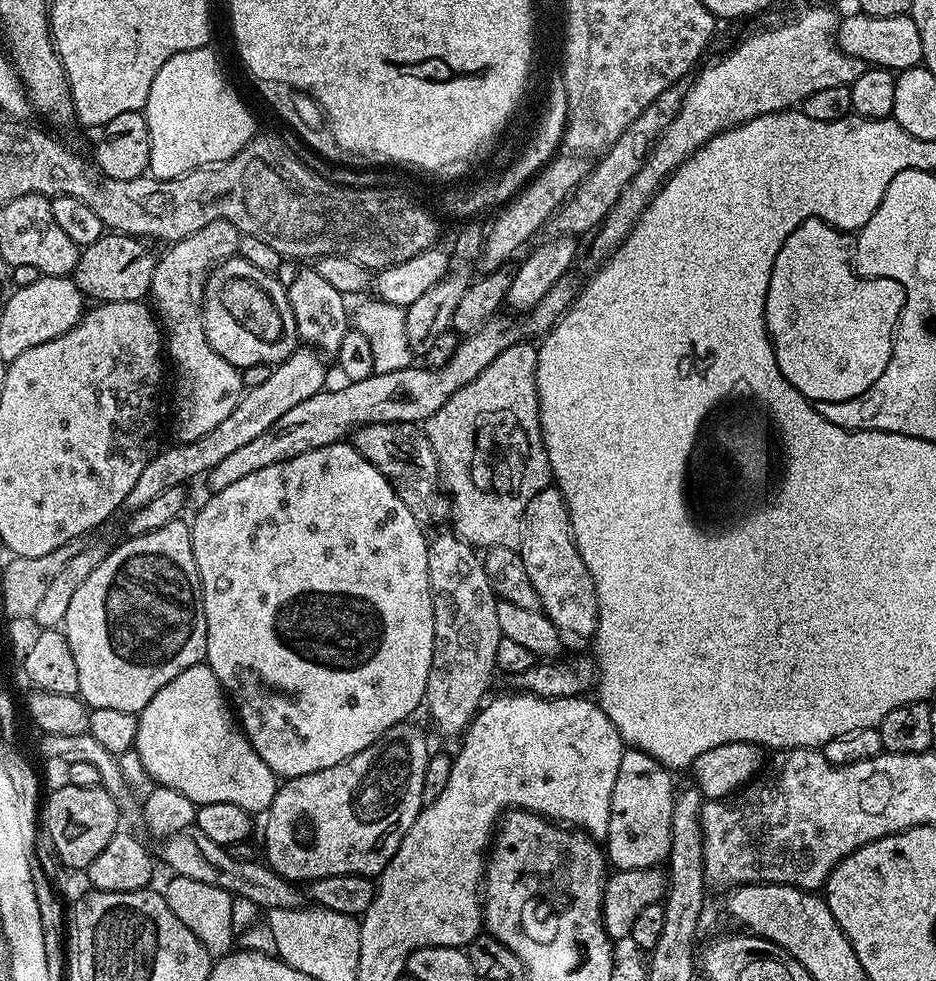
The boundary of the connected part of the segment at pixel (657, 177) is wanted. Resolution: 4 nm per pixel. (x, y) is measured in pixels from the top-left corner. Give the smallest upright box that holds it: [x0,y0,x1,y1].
[592,8,866,262]

